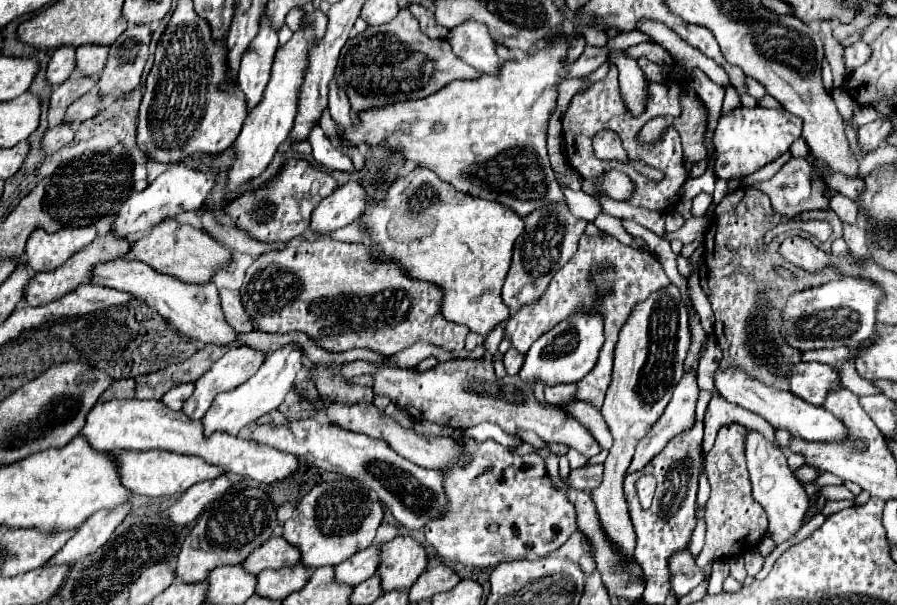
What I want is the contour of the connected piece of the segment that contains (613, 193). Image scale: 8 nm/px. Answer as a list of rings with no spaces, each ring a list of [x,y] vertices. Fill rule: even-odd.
[[[617,170],[603,174],[597,182],[583,180],[583,192],[591,194],[591,196],[599,196],[599,190],[607,190],[607,196],[613,200],[625,200],[629,196],[629,192],[633,190],[633,184],[623,172],[617,172]]]

